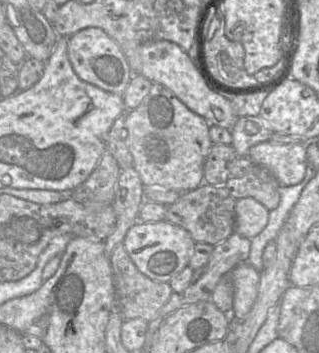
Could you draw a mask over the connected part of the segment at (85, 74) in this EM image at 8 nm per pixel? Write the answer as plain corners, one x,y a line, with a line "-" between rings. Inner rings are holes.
89,27
68,38
68,58
76,75
84,82
123,96
134,73
119,45
101,28

